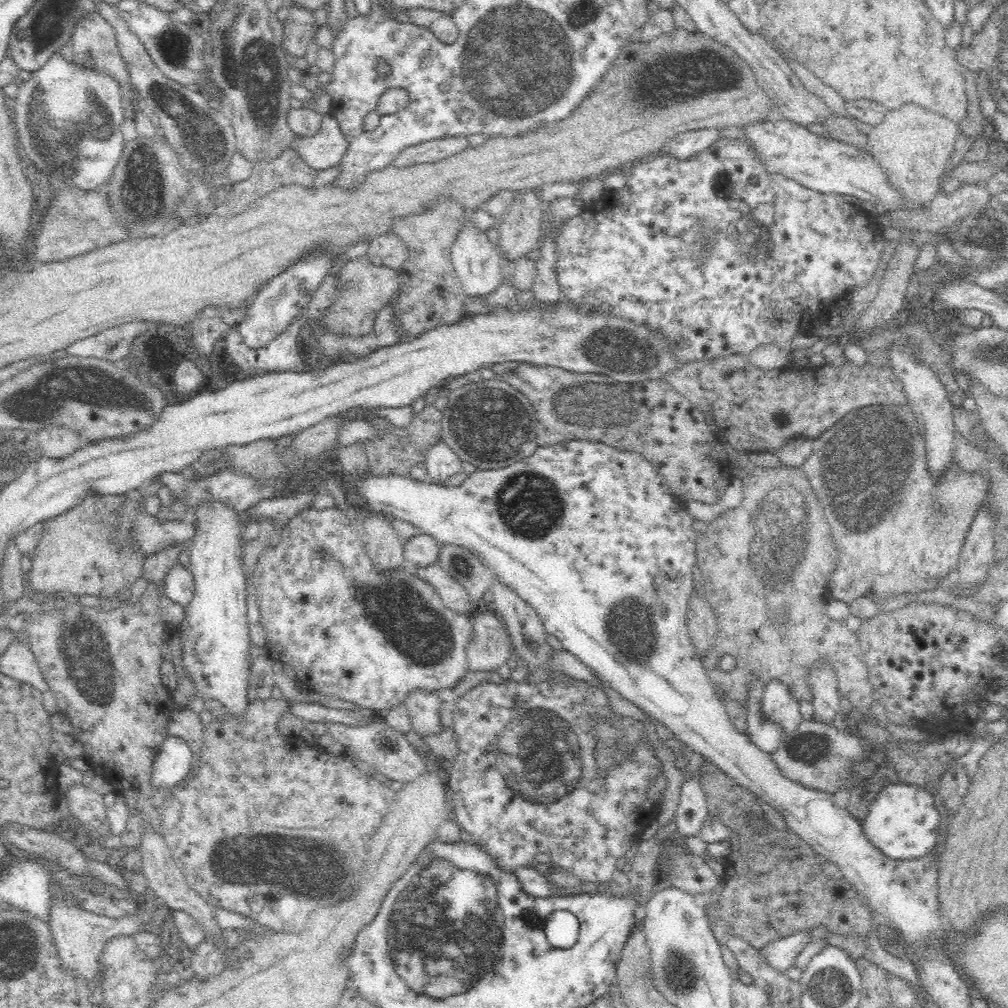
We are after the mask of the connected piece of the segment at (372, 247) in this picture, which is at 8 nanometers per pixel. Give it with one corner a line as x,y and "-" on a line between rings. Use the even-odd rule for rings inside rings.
388,232
374,240
369,240
366,256
375,267
384,266
398,270
403,266
404,260
408,258
408,250
396,234

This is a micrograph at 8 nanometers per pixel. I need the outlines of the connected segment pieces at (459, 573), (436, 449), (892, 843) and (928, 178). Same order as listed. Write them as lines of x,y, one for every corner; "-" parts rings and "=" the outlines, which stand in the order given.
443,545
439,552
438,564
453,577
470,582
472,578
472,564
480,564
480,559
458,545
=
444,441
433,444
425,454
426,481
430,484
445,485
450,476
462,469
462,461
=
898,782
882,788
868,806
868,816
861,825
864,834
876,848
886,856
904,862
920,858
936,846
940,814
932,792
912,783
=
904,104
902,108
888,112
884,122
866,134
868,152
888,174
888,182
904,194
908,206
924,206
938,194
938,178
953,153
958,132
959,123
937,112
928,112
918,104

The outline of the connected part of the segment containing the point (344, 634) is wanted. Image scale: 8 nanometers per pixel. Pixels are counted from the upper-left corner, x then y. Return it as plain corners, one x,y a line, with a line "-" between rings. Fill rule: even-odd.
337,507
327,509
301,510
279,532
279,542
271,547
266,544
260,553
255,571
252,574
253,585
256,588
256,602
259,608
259,623
266,632
268,646
280,652
280,661
292,666
296,671
296,679
301,687
308,692
316,692
320,695
353,703
364,711
382,715
396,706
405,703
410,692
416,690
434,690
438,692
442,688
452,688
464,678
468,671
468,656
465,650
473,631
471,624
472,613
454,613
449,609
434,586
418,577
416,573
408,572
404,567
398,567
391,571
378,572
367,556
362,543
360,528

